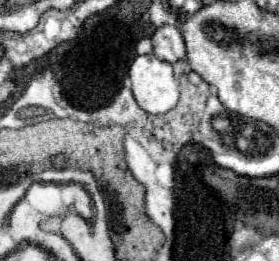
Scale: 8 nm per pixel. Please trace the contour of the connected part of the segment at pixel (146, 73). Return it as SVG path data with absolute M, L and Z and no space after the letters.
M138 55L130 65L128 77L138 105L152 115L162 115L178 103L178 81L172 65L156 55Z

